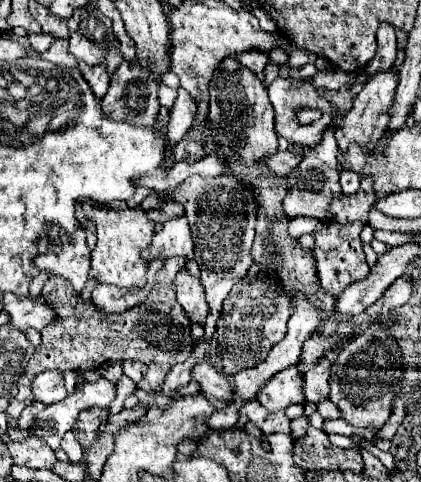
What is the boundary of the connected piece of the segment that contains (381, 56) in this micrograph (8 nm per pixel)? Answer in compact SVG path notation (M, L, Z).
M380 22L380 26L376 30L376 40L378 40L376 56L366 66L366 72L370 76L376 74L378 70L388 70L396 60L396 34L394 34L392 24Z

